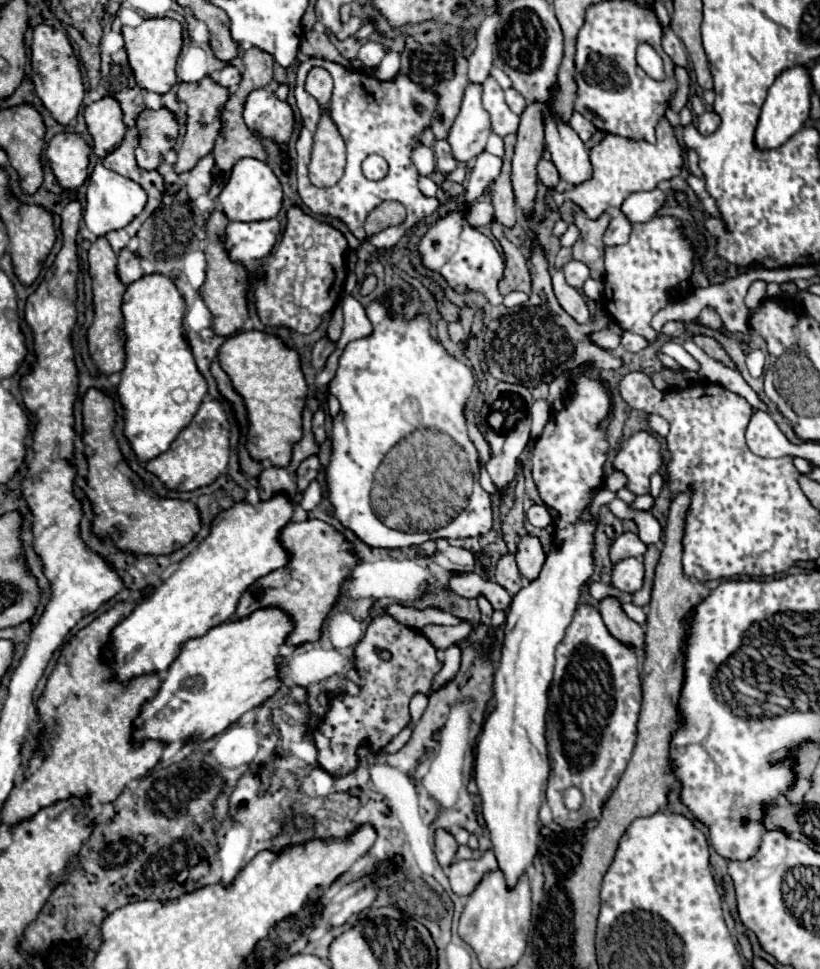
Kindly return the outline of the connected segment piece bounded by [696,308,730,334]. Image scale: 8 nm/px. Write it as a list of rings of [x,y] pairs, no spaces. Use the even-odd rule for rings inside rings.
[[[704,308],[704,310],[700,312],[700,316],[696,318],[696,322],[702,324],[702,326],[706,326],[706,328],[710,328],[710,330],[720,330],[720,332],[724,332],[724,334],[730,334],[730,332],[724,328],[724,324],[722,324],[722,320],[720,320],[720,316],[718,316],[718,312],[716,312],[714,308]]]

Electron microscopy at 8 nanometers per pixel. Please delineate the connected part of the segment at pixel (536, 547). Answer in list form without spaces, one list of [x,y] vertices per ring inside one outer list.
[[[522,536],[518,542],[518,552],[516,552],[516,564],[520,574],[526,580],[536,580],[542,566],[544,566],[546,554],[542,550],[542,544],[534,536]]]

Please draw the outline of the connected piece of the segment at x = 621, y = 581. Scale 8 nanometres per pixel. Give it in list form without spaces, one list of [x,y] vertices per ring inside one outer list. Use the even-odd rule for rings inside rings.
[[[624,558],[612,570],[612,586],[626,594],[634,594],[642,588],[644,564],[638,558]]]

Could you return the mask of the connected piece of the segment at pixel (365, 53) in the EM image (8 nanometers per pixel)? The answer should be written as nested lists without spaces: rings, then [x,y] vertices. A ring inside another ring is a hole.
[[[368,40],[362,48],[360,48],[360,52],[358,52],[358,58],[366,64],[366,66],[370,66],[370,68],[376,68],[378,64],[380,64],[380,60],[384,58],[384,54],[386,54],[386,50],[384,50],[384,46],[380,44],[380,42],[374,42],[374,40]]]

